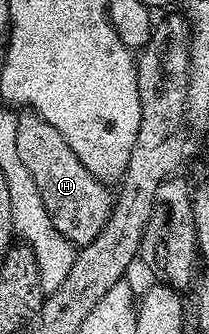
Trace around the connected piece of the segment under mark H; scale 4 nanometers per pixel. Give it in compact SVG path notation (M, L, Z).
M22 111L17 114L16 155L24 167L28 167L28 175L36 183L36 191L40 191L40 199L46 208L46 214L52 219L56 231L64 235L64 239L75 247L92 243L100 235L100 231L108 223L110 212L116 204L115 194L107 182L99 180L76 159L76 151L68 147L64 135L52 127L40 114L33 111Z

